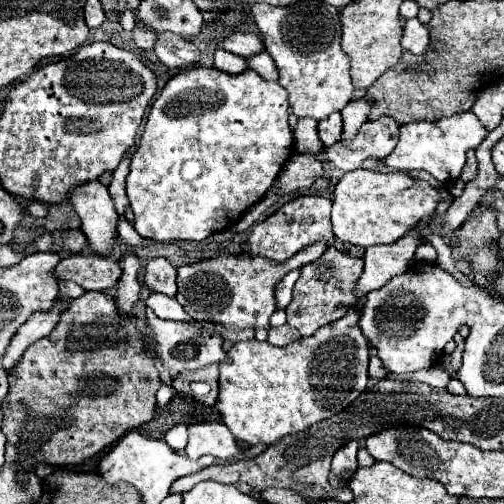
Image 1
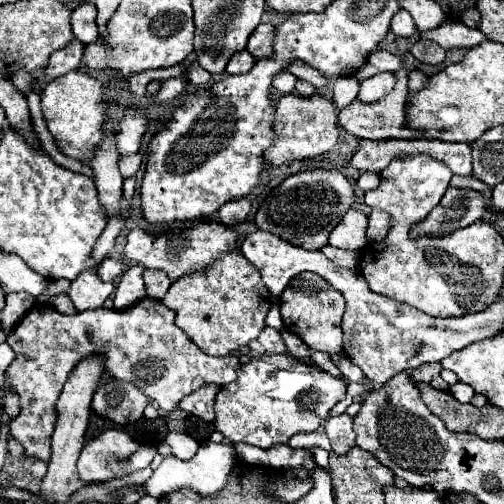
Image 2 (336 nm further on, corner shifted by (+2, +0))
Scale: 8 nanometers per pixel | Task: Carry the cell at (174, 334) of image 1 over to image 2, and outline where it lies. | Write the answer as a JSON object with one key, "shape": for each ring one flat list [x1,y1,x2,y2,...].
{"shape":[[143,298,137,304,123,310,97,308,91,312,77,312,73,316,59,314,51,304,35,304,25,314,25,318,11,330,11,334,7,336,7,344,15,350,15,360,5,372,5,382,19,396,21,406,19,416,13,422,9,422,11,436,23,444,25,456,37,456,41,460,49,460,51,456,51,434,57,420,55,404,63,390,63,384,71,376,73,368,89,356,103,356,105,374,109,374,111,378,133,382,149,400,153,400,165,412,171,412,183,396,195,392,205,384,225,386,237,380,237,370,241,366,239,358,233,354,225,358,213,358,201,352,197,344,193,344,193,340,189,340,189,336,173,324,173,312,169,312,169,308,165,308,159,300,149,298]]}

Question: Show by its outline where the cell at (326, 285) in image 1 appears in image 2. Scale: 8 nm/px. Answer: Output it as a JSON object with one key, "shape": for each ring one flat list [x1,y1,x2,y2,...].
{"shape":[[303,272,287,284,279,304,285,328,297,334,309,348,327,354,341,350,341,318,345,312,345,300,341,292,337,292,327,280,313,272]]}

